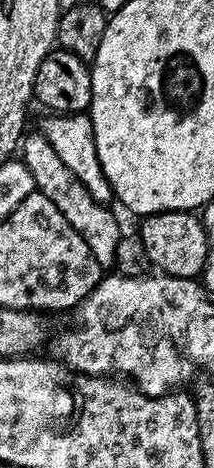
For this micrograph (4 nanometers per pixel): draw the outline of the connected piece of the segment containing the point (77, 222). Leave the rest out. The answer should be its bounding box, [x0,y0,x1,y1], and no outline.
[22,133,122,268]

